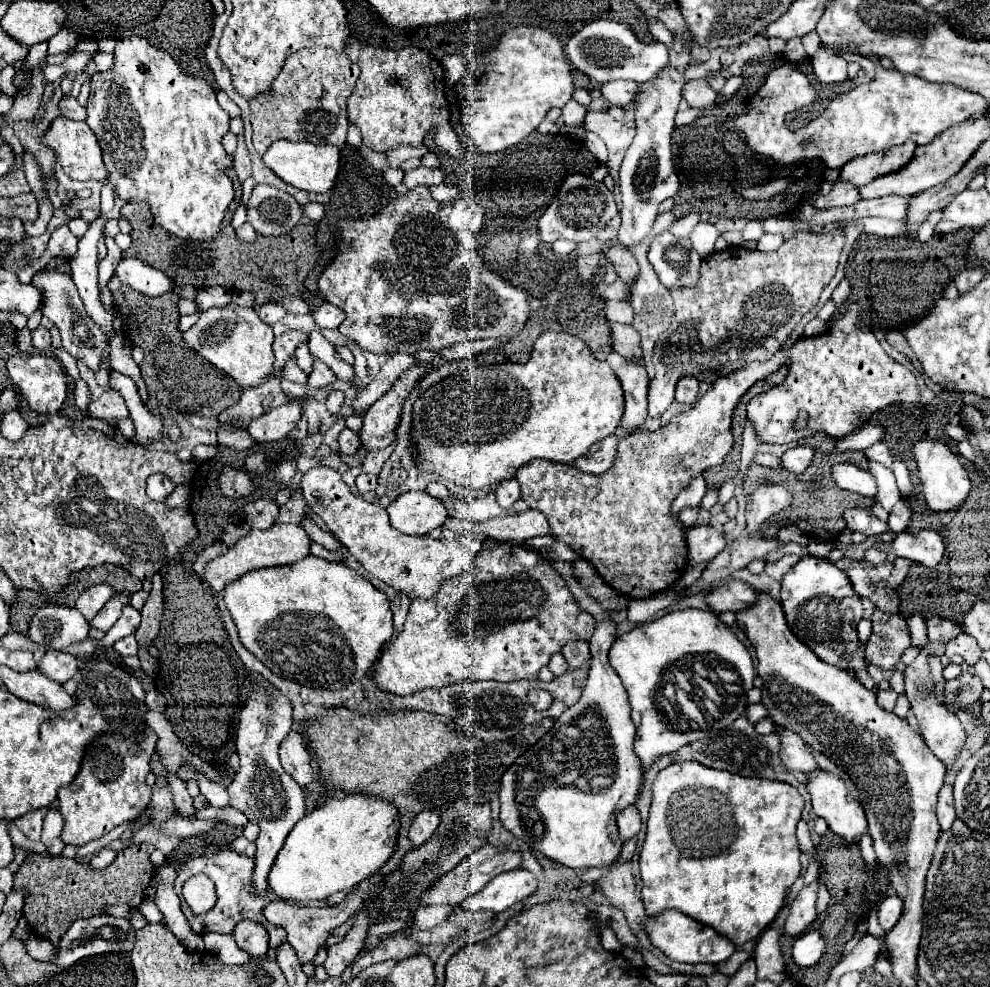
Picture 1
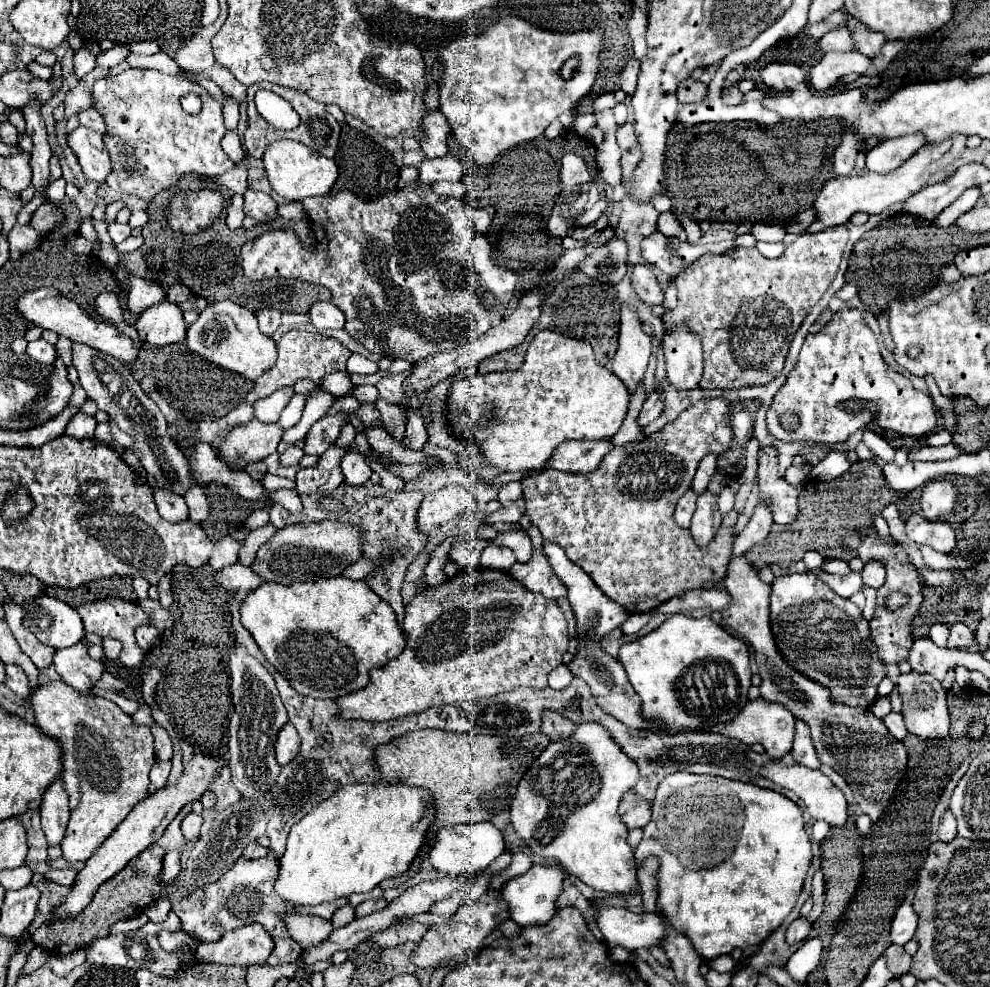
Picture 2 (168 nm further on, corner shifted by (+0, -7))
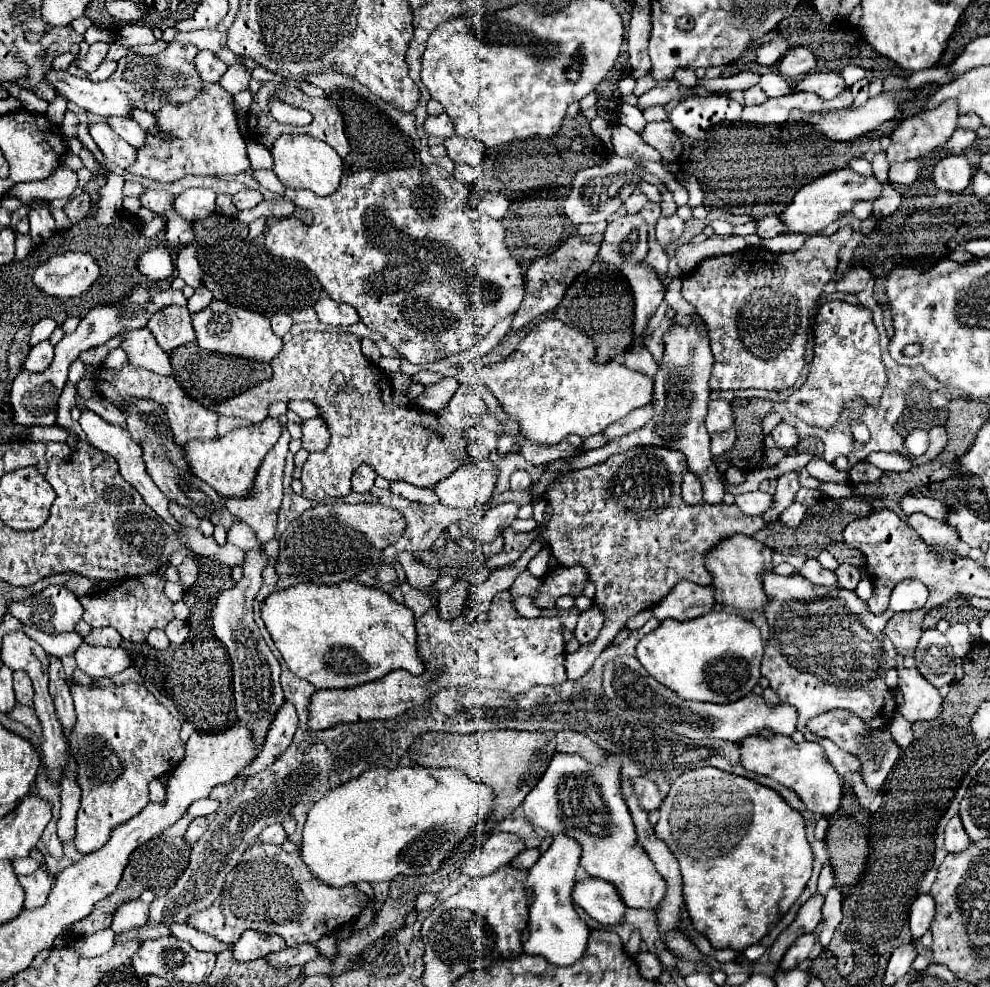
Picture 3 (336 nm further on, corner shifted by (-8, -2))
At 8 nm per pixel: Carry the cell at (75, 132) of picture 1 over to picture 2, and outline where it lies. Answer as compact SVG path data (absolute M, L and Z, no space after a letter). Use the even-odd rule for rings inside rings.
M80 125L78 129L70 131L68 143L70 143L72 151L76 153L80 165L84 169L84 175L90 181L104 183L106 175L110 175L110 171L112 171L112 163L110 163L110 155L106 151L102 135Z

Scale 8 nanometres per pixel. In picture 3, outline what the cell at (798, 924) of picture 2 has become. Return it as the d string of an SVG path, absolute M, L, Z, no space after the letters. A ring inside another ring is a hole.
M810 932L802 934L802 936L788 948L788 952L784 954L780 968L784 968L784 970L792 970L792 968L796 966L796 962L806 960L808 954L810 954L810 950L812 950L812 946L814 946L814 942L816 942L816 938L814 938Z

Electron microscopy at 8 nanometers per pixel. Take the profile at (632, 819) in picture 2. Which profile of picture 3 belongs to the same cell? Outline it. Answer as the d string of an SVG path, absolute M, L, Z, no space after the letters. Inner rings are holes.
M630 778L630 784L634 788L634 794L636 794L642 810L652 812L652 810L660 808L662 796L658 792L658 786L652 780L648 780L648 778Z

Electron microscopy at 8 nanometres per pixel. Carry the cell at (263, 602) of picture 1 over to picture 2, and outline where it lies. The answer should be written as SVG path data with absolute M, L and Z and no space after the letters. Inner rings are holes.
M346 577L294 583L288 587L280 583L262 583L244 599L240 615L242 625L252 633L260 651L280 671L280 675L286 677L298 693L316 699L338 699L364 689L370 683L368 671L384 667L390 659L400 655L406 645L406 635L396 621L394 609L364 581L352 581Z

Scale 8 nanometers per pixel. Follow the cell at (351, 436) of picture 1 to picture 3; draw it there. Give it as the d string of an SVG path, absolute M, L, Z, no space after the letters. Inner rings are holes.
M368 464L358 466L358 470L352 476L352 490L354 492L368 492L374 486L374 478L376 478L374 468L370 468Z

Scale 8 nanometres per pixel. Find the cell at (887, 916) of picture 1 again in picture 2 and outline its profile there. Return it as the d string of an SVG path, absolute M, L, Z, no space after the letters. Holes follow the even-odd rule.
M904 903L894 921L892 921L892 931L890 931L890 937L892 937L892 943L896 945L906 945L910 939L914 939L914 931L918 927L918 915L916 911L912 909L910 903Z

